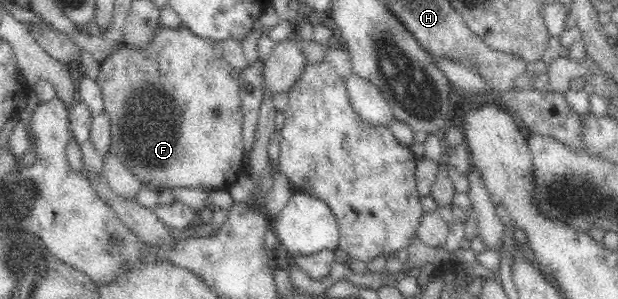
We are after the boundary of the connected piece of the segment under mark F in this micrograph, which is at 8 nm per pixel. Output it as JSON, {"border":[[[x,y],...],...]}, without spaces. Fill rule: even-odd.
{"border":[[[159,24],[154,31],[154,35],[150,37],[150,41],[146,41],[144,45],[135,47],[122,43],[112,55],[108,55],[106,59],[102,59],[100,63],[98,78],[96,84],[102,94],[103,111],[108,114],[108,122],[110,122],[110,152],[120,156],[122,162],[130,169],[132,174],[140,180],[142,185],[156,185],[161,189],[194,189],[196,187],[210,187],[215,191],[227,190],[237,178],[242,165],[242,159],[245,153],[243,144],[243,118],[241,110],[241,101],[239,96],[239,73],[230,68],[226,63],[225,57],[222,56],[222,46],[220,42],[207,37],[198,37],[194,35],[188,28],[165,28]]]}

